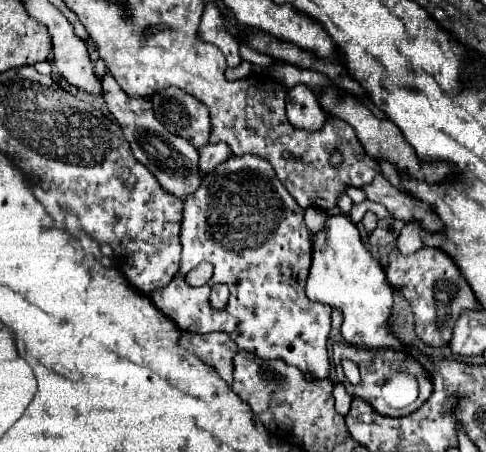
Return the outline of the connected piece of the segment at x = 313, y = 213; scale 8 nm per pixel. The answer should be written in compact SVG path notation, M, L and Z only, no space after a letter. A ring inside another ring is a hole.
M310 208L310 210L304 210L304 220L306 220L306 226L310 230L310 234L318 234L324 230L324 224L326 224L326 212L318 210L318 208Z

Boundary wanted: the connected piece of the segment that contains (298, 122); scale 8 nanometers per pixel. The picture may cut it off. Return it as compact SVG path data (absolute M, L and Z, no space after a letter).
M298 84L288 90L286 96L286 116L290 124L302 130L320 130L326 122L326 112L322 110L320 102L312 94L312 90L304 84Z

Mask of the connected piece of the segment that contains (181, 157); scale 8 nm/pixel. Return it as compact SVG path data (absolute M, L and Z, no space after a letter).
M106 74L100 82L104 88L104 100L106 100L112 116L118 120L118 124L124 132L124 138L130 142L134 158L138 162L142 162L154 174L158 184L168 194L172 194L180 200L194 194L194 190L198 190L198 184L202 184L202 176L204 176L204 172L198 168L198 150L188 140L182 140L180 136L174 136L172 132L168 132L164 128L164 124L160 124L156 120L148 98L128 96L110 74Z

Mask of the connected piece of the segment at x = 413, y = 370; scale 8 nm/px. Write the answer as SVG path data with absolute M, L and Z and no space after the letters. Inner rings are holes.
M336 342L336 344L332 346L332 358L334 358L334 364L336 364L338 382L344 384L346 392L350 392L352 396L358 396L358 398L370 402L372 408L374 408L378 414L382 414L382 416L392 416L392 418L408 416L408 414L412 414L414 410L418 410L418 408L428 400L428 396L430 396L430 376L428 376L428 372L426 372L414 358L410 358L408 354L404 354L404 350L402 350L402 352L396 352L396 350L366 350L366 348L356 348L356 346L352 346L352 344L346 344L346 342ZM342 358L350 358L352 362L358 364L360 376L362 376L362 382L360 382L358 386L352 386L350 382L346 382L346 378L344 378L344 374L342 374L342 368L340 368L340 360L342 360ZM396 372L406 372L406 374L414 376L414 378L418 380L418 386L420 386L420 396L418 396L418 400L416 400L414 404L410 404L408 408L400 408L400 410L398 410L398 408L390 408L390 406L382 400L382 386L384 386L384 382L386 382L392 374L396 374Z

